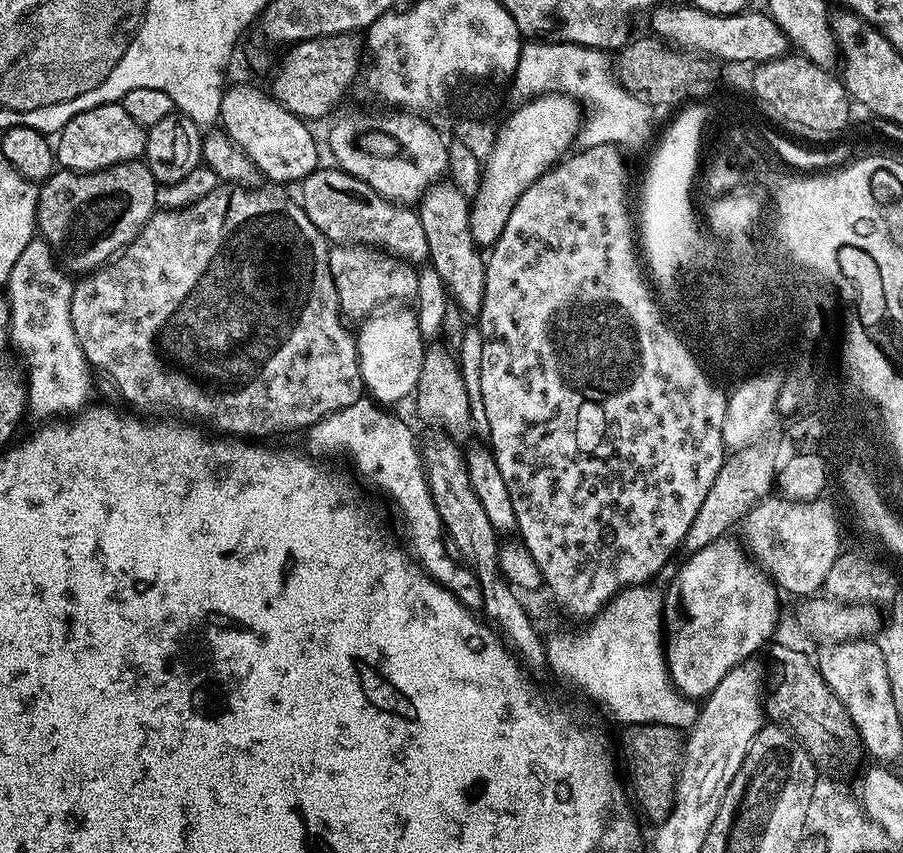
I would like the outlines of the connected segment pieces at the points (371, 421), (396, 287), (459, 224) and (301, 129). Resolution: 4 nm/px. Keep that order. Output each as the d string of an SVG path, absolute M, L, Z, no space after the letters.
M362 398L354 406L346 406L307 429L307 451L320 458L323 452L341 452L356 463L356 472L364 480L369 480L380 492L392 499L394 507L404 519L404 536L408 539L406 551L431 580L437 580L450 590L467 608L481 607L480 583L471 568L452 564L453 553L446 543L445 533L438 521L438 510L430 494L428 479L424 473L421 449L416 448L416 436L404 420L387 416L385 409L371 398Z
M335 245L329 249L328 261L330 262L330 274L334 282L334 290L340 303L340 315L349 321L363 321L373 315L381 306L384 306L379 306L379 304L384 304L387 300L404 302L400 300L409 299L411 301L418 290L417 269L413 265L398 259L396 256L382 255L377 249L367 245Z
M451 182L430 185L418 203L422 231L426 233L430 267L438 270L438 278L442 278L444 289L450 297L451 303L457 304L465 317L476 318L480 315L484 297L486 260L481 249L472 240L468 218L469 209L469 197L462 195Z
M240 84L237 88L229 87L222 98L219 123L222 125L222 131L252 159L261 177L268 179L269 176L273 180L269 180L273 185L284 186L280 184L292 183L295 185L317 169L318 140L312 137L312 132L308 129L311 127L300 117L290 114L265 89L263 92L262 89L251 88L248 84Z

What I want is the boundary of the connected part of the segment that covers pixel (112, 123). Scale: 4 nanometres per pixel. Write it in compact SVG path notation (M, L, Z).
M121 103L103 104L80 112L60 129L54 140L57 165L69 172L109 171L122 162L133 162L144 155L146 132L130 120Z

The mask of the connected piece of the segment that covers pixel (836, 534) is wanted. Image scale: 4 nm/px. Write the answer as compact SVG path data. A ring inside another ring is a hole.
M824 498L808 503L772 499L761 500L748 512L752 515L752 524L748 524L752 547L747 551L783 591L785 588L790 595L799 598L815 597L824 587L830 566L840 557L840 524Z

